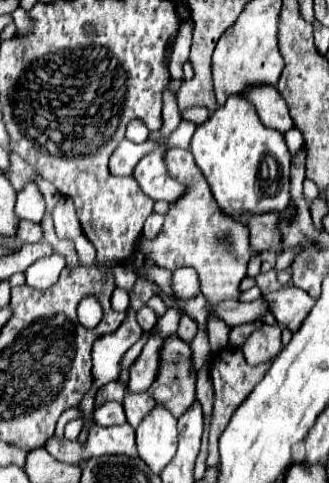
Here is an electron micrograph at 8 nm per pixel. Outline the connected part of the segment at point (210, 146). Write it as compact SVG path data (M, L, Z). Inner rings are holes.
M231 95L223 107L215 109L211 117L197 125L195 135L191 139L191 153L195 157L197 167L205 175L211 193L219 205L221 211L225 211L231 217L243 217L243 215L259 215L267 211L283 211L289 205L289 163L291 153L287 151L287 145L283 143L283 137L279 131L269 129L261 123L253 107L245 105L249 103L243 95Z

